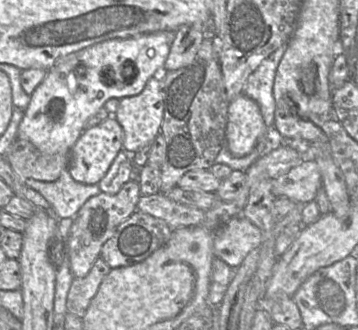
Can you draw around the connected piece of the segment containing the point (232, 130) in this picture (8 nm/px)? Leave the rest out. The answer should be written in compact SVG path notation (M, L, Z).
M245 94L230 101L226 147L236 157L249 155L268 131L258 104Z

